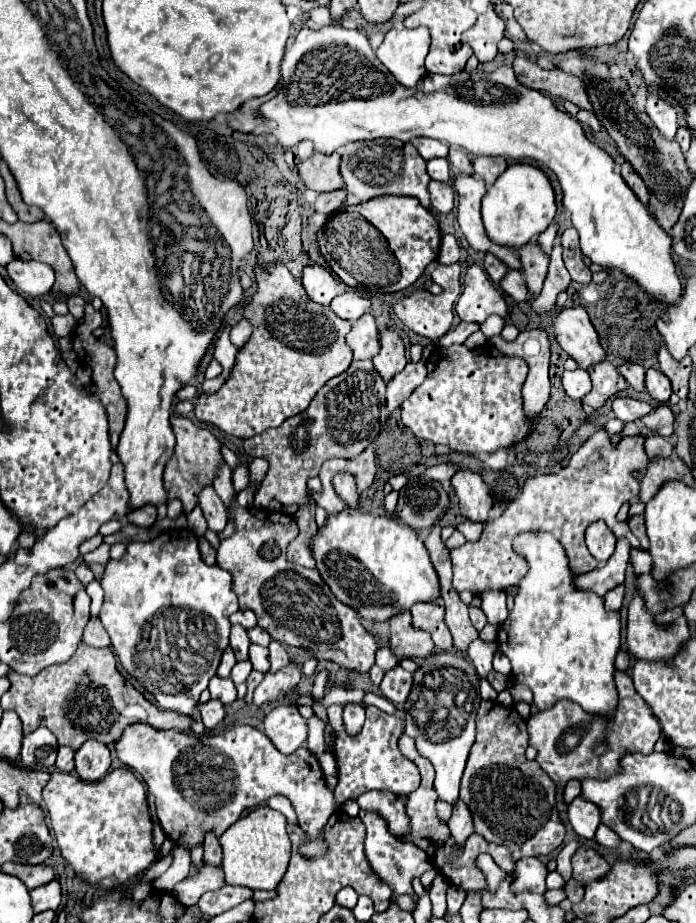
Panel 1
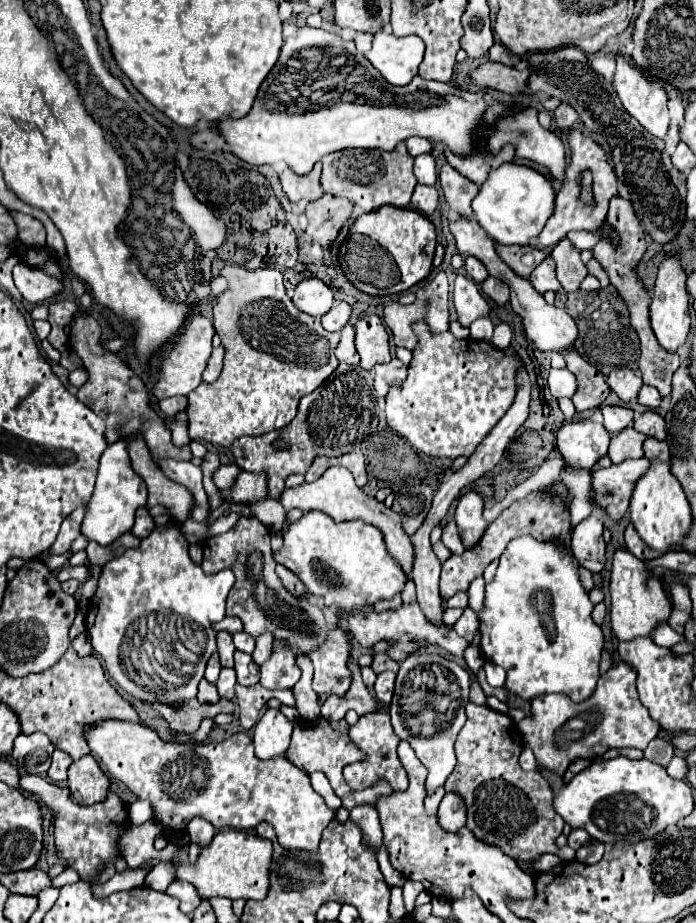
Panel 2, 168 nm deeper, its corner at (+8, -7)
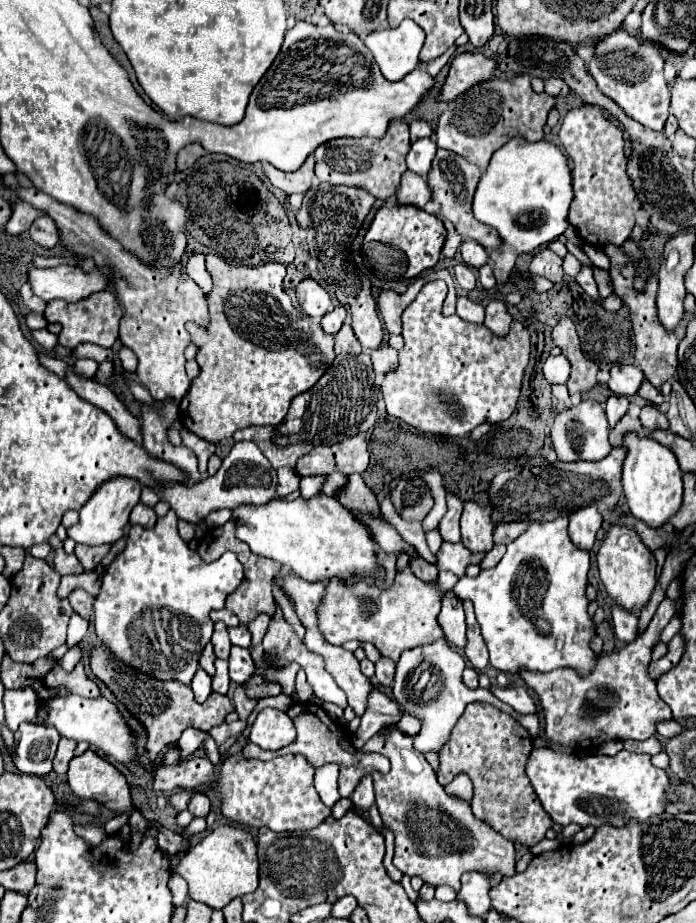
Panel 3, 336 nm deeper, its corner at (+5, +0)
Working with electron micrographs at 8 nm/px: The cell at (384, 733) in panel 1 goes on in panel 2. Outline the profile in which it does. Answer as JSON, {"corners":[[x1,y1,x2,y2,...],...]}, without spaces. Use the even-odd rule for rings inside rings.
{"corners":[[370,713,370,715,364,715,358,719,356,725,350,727,350,739,366,753,366,761,362,763,354,763,354,765,348,765,344,767,344,779,346,783,358,791,358,789,366,789,370,787,374,781,378,779,386,779,394,791,404,791,408,787,408,777,406,777,406,771,402,769,400,761,398,761,398,755,396,755,396,747,400,743,398,735,394,733,392,729,392,723,390,723,390,715,388,713]]}

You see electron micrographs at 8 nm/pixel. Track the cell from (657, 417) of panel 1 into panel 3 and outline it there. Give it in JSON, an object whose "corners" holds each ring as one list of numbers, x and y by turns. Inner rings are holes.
{"corners":[[651,404,643,406,639,420,641,420,641,424,643,424,643,428,645,428,647,432,653,432,653,430,657,430,657,428,661,428,661,430,667,430,667,428,669,428,665,414,659,412,659,408,657,408,657,406,651,406]]}

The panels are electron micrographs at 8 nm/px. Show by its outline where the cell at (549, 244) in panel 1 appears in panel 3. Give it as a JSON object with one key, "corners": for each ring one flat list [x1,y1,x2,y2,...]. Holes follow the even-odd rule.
{"corners":[[581,106,569,110,563,118,559,140,573,162,571,176,575,198,567,216,569,224,577,228,587,244,603,246,613,242,621,246,629,238,635,226,635,212,639,210,639,200,625,172,627,158,623,152,625,140,621,128,607,120,597,106]]}

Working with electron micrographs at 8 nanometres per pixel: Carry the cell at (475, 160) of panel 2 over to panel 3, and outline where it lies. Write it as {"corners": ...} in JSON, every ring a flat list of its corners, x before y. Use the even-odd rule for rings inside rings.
{"corners":[[515,76,513,80,499,80,493,78,485,84,479,84,477,88,471,88,469,92,457,96,457,100,447,104,447,110,441,114,439,124,437,124,437,132,435,132,435,142,439,148,451,150,459,156,463,156,465,160,469,160,471,164,479,166,481,172,485,172,485,168,489,166,489,160,493,156,493,152,497,148,501,148,503,144,507,144,511,138,515,136,523,136,527,142,539,142,543,140,543,126,547,122,547,112,555,106,555,98,549,94,537,94,531,88,531,78,529,76]]}

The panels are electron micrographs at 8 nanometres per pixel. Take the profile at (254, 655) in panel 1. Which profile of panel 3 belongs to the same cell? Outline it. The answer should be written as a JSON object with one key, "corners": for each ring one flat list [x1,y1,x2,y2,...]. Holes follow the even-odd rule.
{"corners":[[233,646,231,648,231,656,229,656,231,680,237,682,237,684,243,684,243,682,247,682,251,672,255,672,255,662,251,658,251,650]]}

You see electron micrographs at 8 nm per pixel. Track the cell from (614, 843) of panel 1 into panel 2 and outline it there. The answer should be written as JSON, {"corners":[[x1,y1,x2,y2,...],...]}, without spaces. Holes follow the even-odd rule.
{"corners":[[572,829,572,831,570,831,570,835,568,835,568,845,570,845,572,849,578,849,578,847,582,847,582,845,586,845,586,843,590,843,590,835,588,835,584,829]]}

